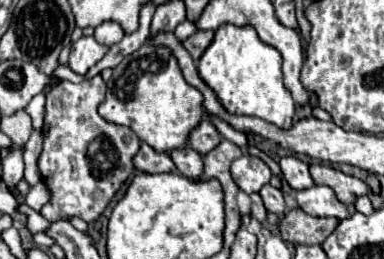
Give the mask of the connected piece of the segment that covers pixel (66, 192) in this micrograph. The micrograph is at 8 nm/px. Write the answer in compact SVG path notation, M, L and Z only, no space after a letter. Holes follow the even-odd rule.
M100 75L82 83L60 81L46 95L46 117L42 127L44 149L38 159L38 169L52 193L50 203L40 211L48 221L68 217L96 221L134 171L132 157L138 153L140 139L130 127L108 123L98 115L96 107L104 101L104 95L106 83ZM94 145L98 145L98 153L92 151Z

